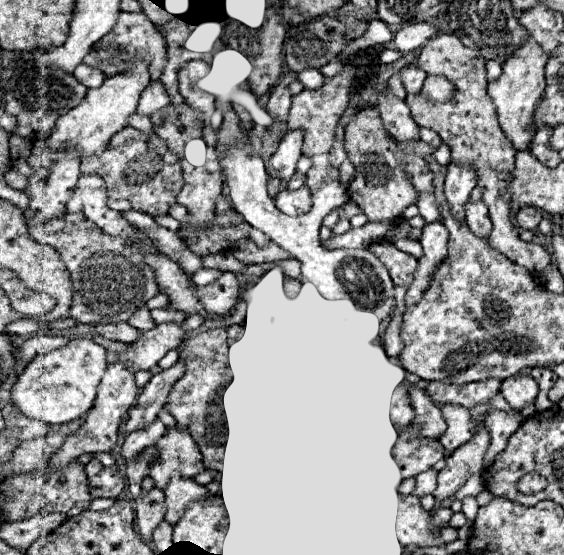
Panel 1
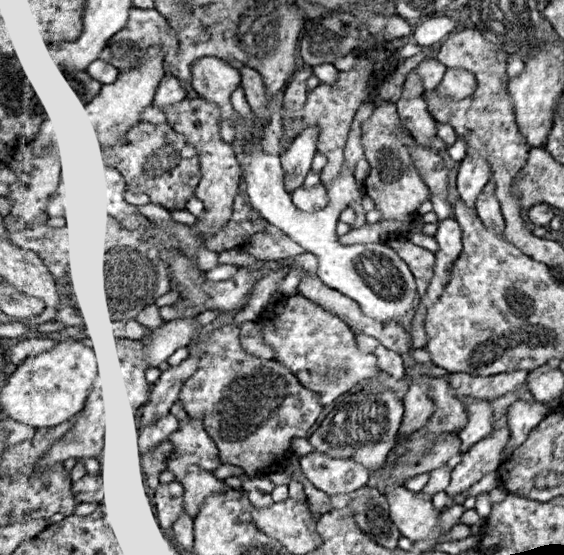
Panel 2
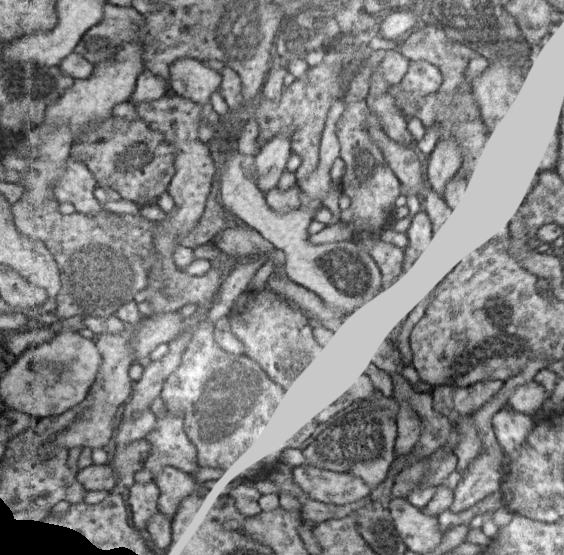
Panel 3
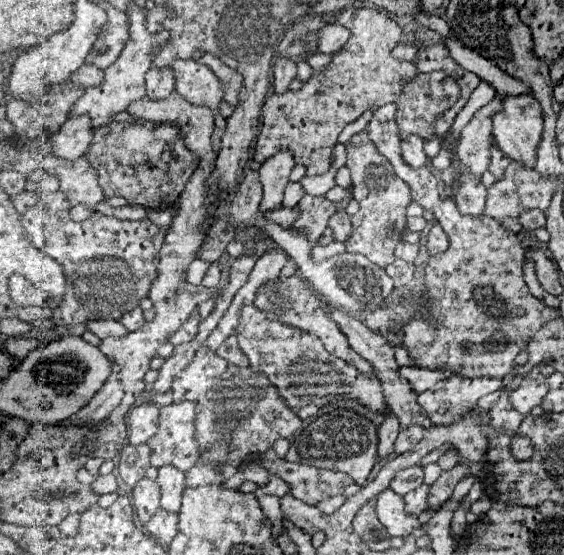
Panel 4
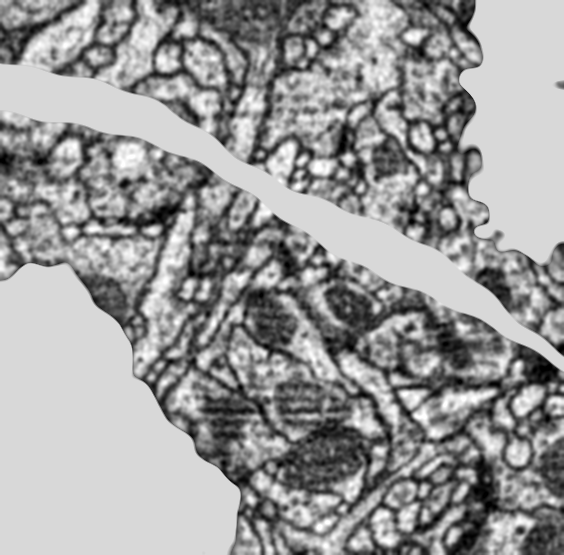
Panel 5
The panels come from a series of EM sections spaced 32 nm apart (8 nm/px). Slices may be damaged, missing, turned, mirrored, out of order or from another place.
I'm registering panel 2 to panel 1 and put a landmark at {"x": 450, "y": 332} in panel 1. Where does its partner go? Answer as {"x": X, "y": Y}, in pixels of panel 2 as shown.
{"x": 476, "y": 324}

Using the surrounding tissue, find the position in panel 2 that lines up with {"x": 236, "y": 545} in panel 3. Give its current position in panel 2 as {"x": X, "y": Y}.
{"x": 250, "y": 538}

